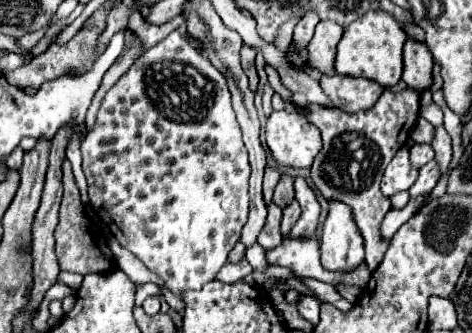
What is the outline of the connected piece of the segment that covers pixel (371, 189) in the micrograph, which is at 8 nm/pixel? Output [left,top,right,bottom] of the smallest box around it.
[305,88,419,272]

